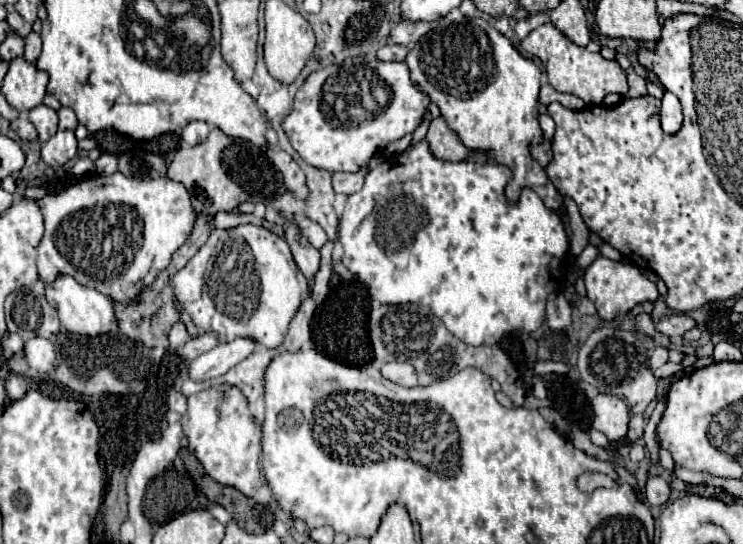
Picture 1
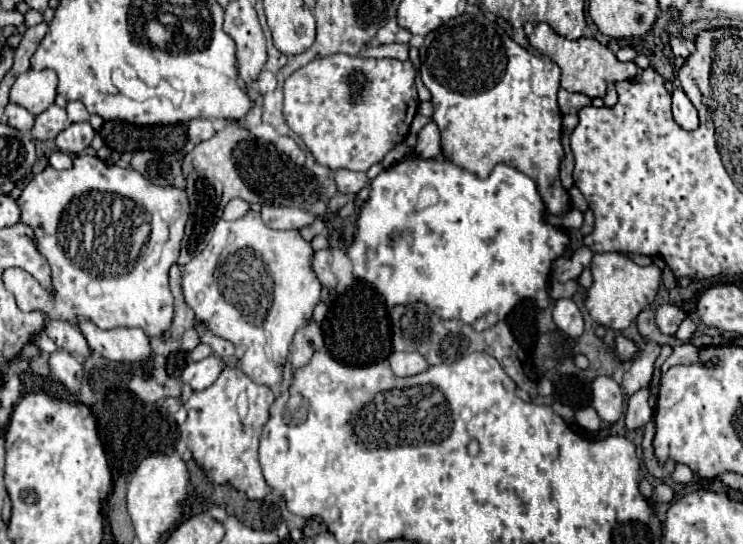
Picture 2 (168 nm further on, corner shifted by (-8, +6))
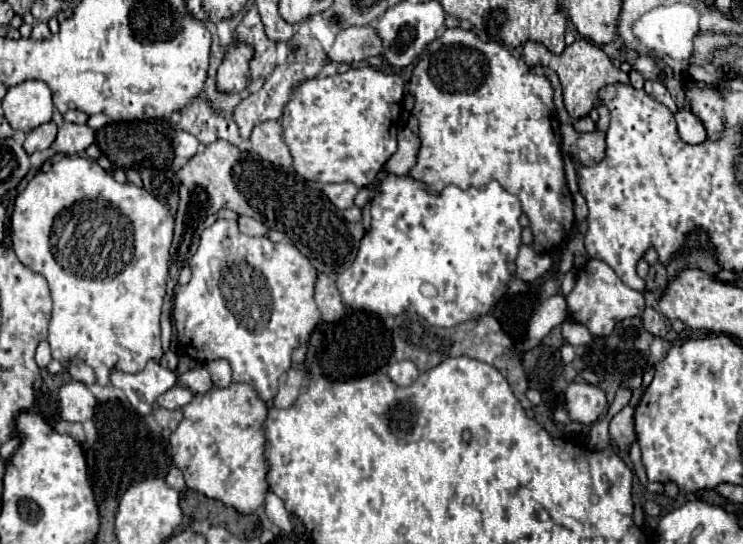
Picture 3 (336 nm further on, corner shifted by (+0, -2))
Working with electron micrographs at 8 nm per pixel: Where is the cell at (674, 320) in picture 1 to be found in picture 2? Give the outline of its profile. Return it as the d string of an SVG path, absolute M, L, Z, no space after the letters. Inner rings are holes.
M662 304L656 310L656 324L662 334L676 334L676 330L684 318L686 318L686 312L672 304Z

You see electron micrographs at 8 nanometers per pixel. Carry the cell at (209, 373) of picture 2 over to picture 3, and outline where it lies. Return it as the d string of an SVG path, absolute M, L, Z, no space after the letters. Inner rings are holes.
M176 384L176 388L170 388L168 392L164 392L156 400L156 404L162 406L162 408L166 408L166 410L176 410L176 408L186 406L190 400L192 400L192 392L188 388L182 388L182 386Z

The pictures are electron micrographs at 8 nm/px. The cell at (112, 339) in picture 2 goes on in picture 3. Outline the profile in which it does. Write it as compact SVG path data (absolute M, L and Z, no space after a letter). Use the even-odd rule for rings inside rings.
M154 360L148 362L148 368L144 368L138 374L124 374L124 372L112 372L112 386L120 388L130 404L142 414L148 416L152 412L152 406L160 394L176 386L178 376Z

